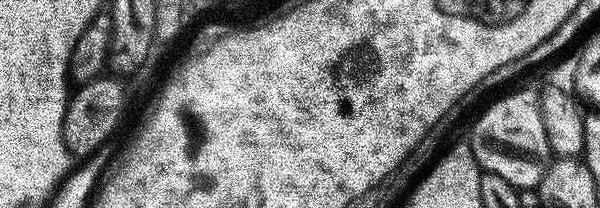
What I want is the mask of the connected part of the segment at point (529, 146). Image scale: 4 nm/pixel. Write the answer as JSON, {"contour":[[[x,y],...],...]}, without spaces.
{"contour":[[[510,92],[500,97],[495,104],[488,105],[482,117],[475,122],[468,143],[483,172],[500,174],[504,182],[519,190],[537,189],[552,163],[539,93]]]}

